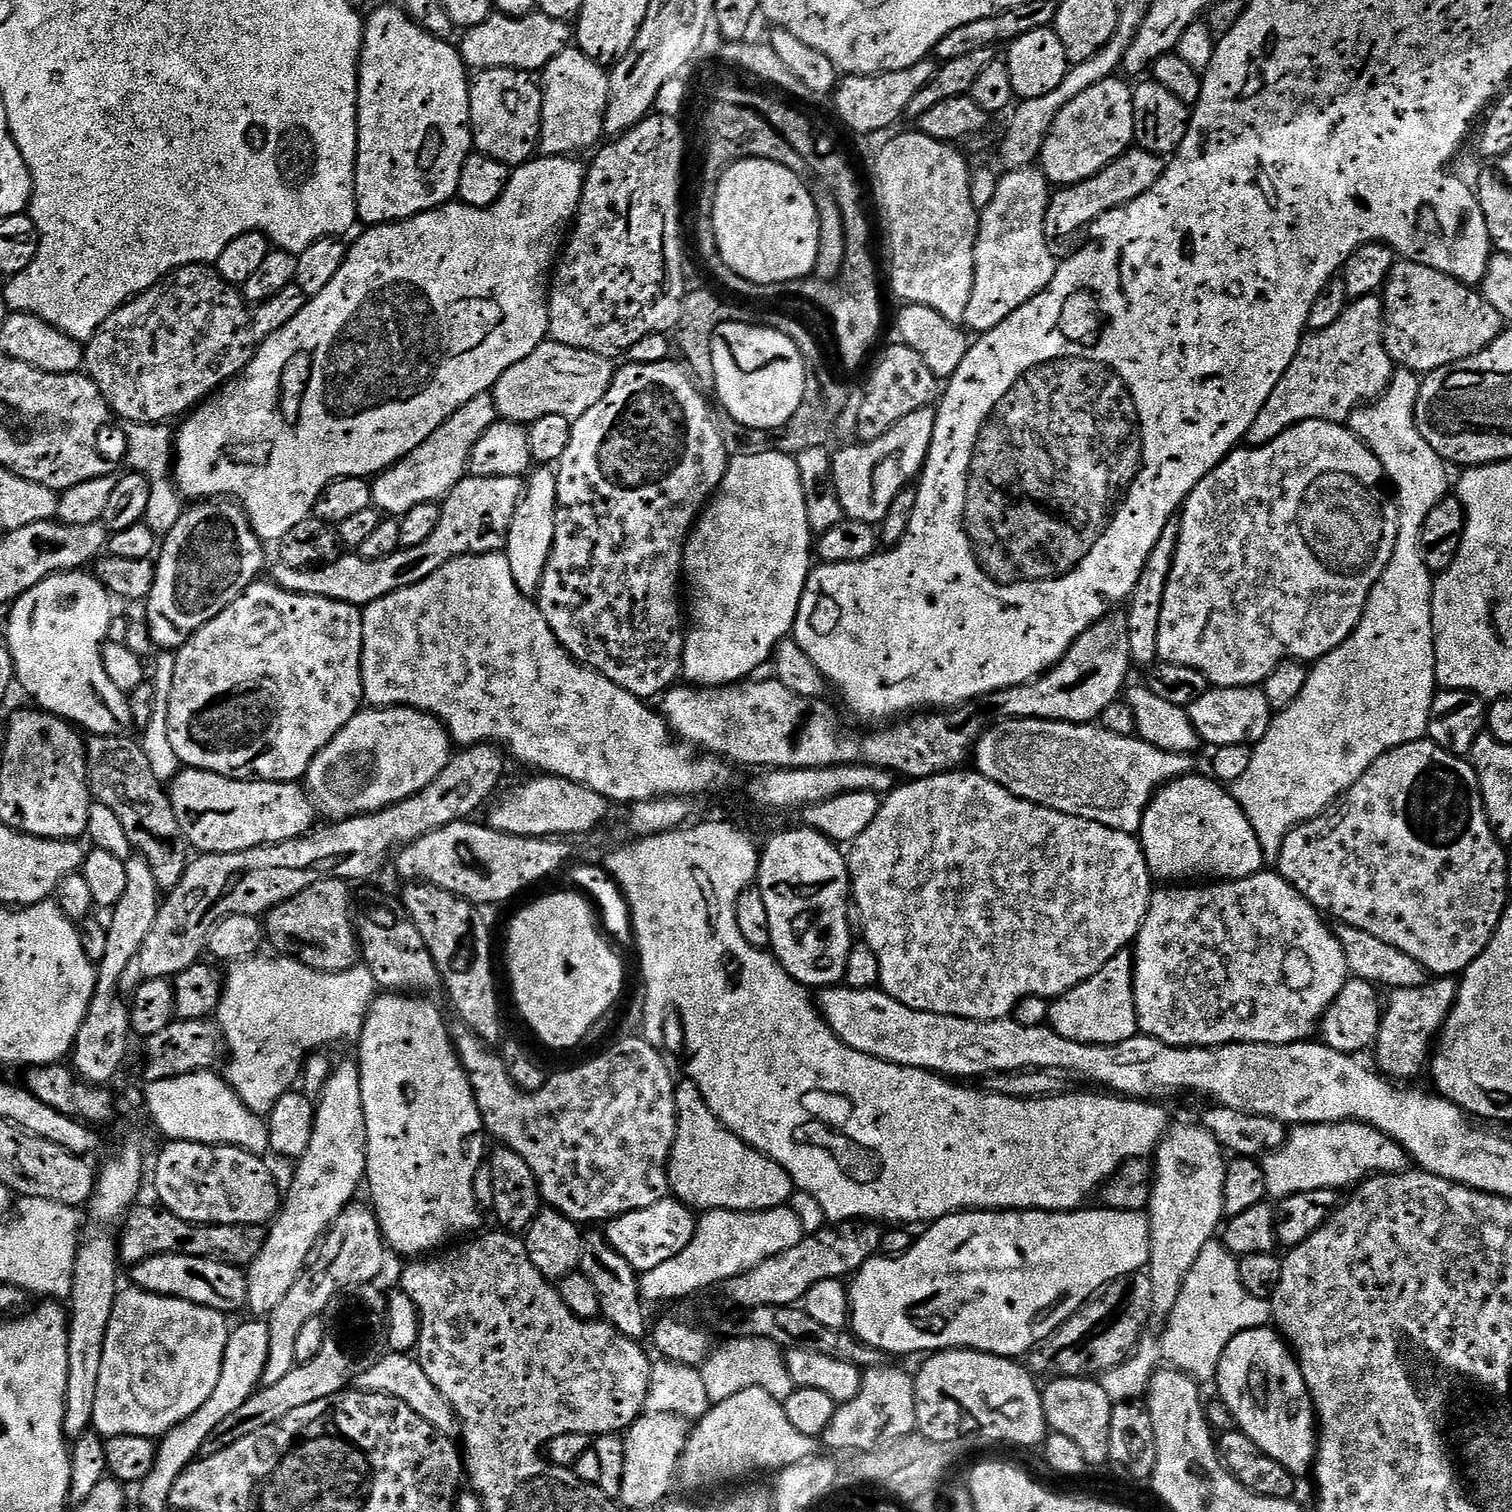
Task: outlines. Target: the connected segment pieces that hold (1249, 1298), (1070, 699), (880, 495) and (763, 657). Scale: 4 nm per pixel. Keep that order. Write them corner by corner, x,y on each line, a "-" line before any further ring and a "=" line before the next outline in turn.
1223,1242
1202,1246
1190,1274
1186,1274
1182,1294
1178,1294
1178,1302
1174,1302
1172,1313
1163,1325
1164,1333
1160,1340
1148,1344
1150,1359
1164,1359
1197,1382
1212,1382
1216,1379
1222,1354
1235,1336
1246,1330
1269,1327
1272,1305
1262,1298
1254,1298
1254,1294
1242,1286
1239,1265
1239,1259
=
1124,610
1109,612
1081,632
1080,637
1068,647
1068,652
1047,672
1027,684
993,692
987,697
986,704
997,712
997,717
1013,720
1038,718
1067,724
1091,724
1099,721
1103,711
1111,703
1121,699
1129,683
1128,667
1132,664
1134,650
1126,634
1127,617
1127,611
=
935,407
919,408
907,412
901,420
894,422
886,434
867,442
852,444
833,455
834,490
838,490
838,502
842,502
845,517
875,526
886,518
894,498
923,472
930,442
934,438
935,421
=
748,452
745,456
733,455
728,461
728,469
722,478
719,488
709,499
705,509
688,533
688,541
684,544
683,579
686,581
686,612
690,623
684,638
684,666
682,676
692,686
723,686
735,684
748,678
756,667
771,661
776,648
795,629
798,606
802,598
802,590
808,581
808,574
814,564
814,533
806,518
806,498
802,494
802,478
796,465
795,455
787,456
784,452

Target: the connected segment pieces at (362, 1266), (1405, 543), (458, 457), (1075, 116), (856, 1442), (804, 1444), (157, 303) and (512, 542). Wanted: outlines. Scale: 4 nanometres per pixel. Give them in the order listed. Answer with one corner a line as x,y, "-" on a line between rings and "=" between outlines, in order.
353,1202
338,1216
324,1238
316,1259
305,1268
298,1282
290,1288
281,1305
266,1318
270,1330
270,1354
267,1355
261,1385
274,1385
288,1374
296,1363
295,1341
303,1323
321,1315
334,1296
347,1288
377,1281
386,1262
388,1248
380,1232
375,1211
367,1204
=
1397,371
1388,383
1388,389
1377,400
1357,408
1346,422
1352,433
1376,455
1384,467
1385,477
1396,487
1394,503
1398,509
1398,538
1394,554
1386,570
1382,570
1382,578
1378,578
1374,590
1370,590
1370,598
1356,629
1342,646
1330,650
1311,665
1302,694
1298,694
1286,710
1273,715
1272,725
1252,749
1249,769
1231,785
1230,791
1242,806
1246,818
1250,818
1250,826
1254,826
1254,834
1258,834
1264,859
1268,862
1275,861
1280,855
1282,842
1291,828
1314,819
1348,792
1350,786
1370,770
1372,763
1382,758
1382,754
1403,744
1423,740
1428,735
1430,706
1438,691
1432,625
1434,576
1426,562
1422,562
1420,539
1426,514
1438,506
1443,496
1449,495
1450,468
1441,456
1434,454
1430,442
1422,438
1416,425
1416,403
1421,383
1417,373
=
491,395
470,398
470,402
466,402
466,406
459,408
442,426
438,426
438,430
434,430
434,434
430,434
422,446
418,446
409,456
403,456
391,468
385,468
371,481
373,505
389,517
400,518
414,506
443,501
448,491
468,472
468,459
474,450
474,442
478,442
478,438
490,430
496,419
496,402
=
1112,76
1097,79
1090,90
1082,90
1078,98
1062,106
1058,118
1054,118
1054,126
1046,134
1038,161
1049,185
1077,184
1092,178
1133,147
1136,138
1133,85
1124,80
=
883,1366
877,1368
864,1368
860,1377
860,1389
854,1398
850,1398
846,1403
837,1407
834,1418
830,1418
830,1424
826,1426
822,1437
822,1443
828,1448
833,1448
836,1452
848,1452
844,1454
855,1454
858,1452
869,1452
882,1445
897,1440
903,1436
913,1435
917,1431
916,1427
916,1399
914,1390
916,1389
915,1379
908,1376
900,1368
890,1368
=
749,1387
724,1402
713,1405
693,1425
678,1465
678,1480
688,1490
700,1490
742,1478
754,1470
768,1469
776,1472
812,1458
816,1452
814,1444
816,1442
813,1437
799,1433
791,1425
781,1401
760,1387
=
187,264
175,268
162,283
154,285
140,296
123,304
86,342
83,371
96,383
109,409
121,416
121,421
138,424
161,424
183,417
197,404
208,399
223,384
239,376
252,353
267,336
277,332
302,310
306,302
304,291
292,283
277,296
272,296
251,308
243,291
228,284
207,264
=
540,466
527,477
524,494
514,510
514,518
510,522
506,555
510,562
510,574
514,574
514,582
518,590
529,598
540,591
542,574
546,570
546,562
552,553
554,530
556,529
556,473
551,467

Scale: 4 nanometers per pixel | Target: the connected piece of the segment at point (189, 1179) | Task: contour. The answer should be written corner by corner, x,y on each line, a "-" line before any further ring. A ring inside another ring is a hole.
174,1140
165,1143
165,1145
165,1148
160,1152
160,1157
156,1160
156,1196
160,1199
157,1201
162,1207
174,1214
178,1214
178,1218
195,1224
214,1224
217,1226
223,1226
223,1224
240,1224
239,1226
267,1225
280,1211
282,1188
281,1185
280,1188
276,1185
276,1176
268,1169
267,1159
264,1156
256,1156
254,1153
247,1152
241,1148
233,1148
230,1144
195,1144
185,1140

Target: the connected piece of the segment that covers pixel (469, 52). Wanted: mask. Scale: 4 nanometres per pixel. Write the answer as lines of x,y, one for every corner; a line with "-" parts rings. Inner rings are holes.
536,10
517,17
493,13
486,22
467,29
461,36
462,42
458,44
460,56
469,69
514,68
540,72
571,45
574,32
567,21
554,19

